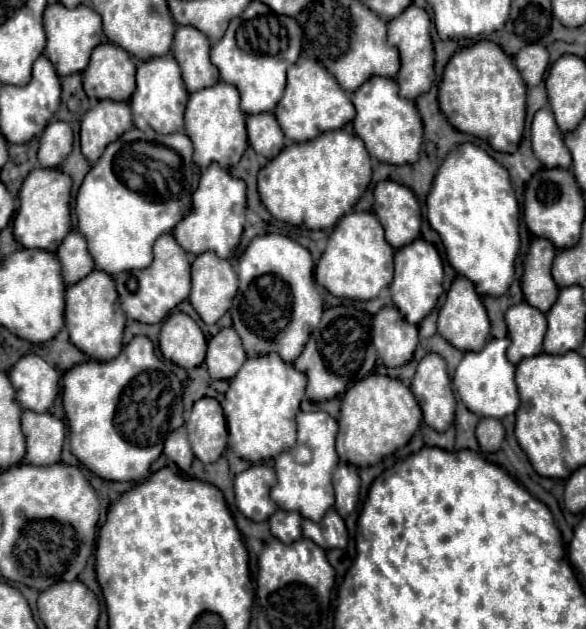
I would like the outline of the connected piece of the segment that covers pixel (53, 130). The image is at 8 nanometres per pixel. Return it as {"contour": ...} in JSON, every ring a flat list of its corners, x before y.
{"contour":[[52,121,40,137,38,161,42,167,58,167,72,151,72,129,64,121]]}

